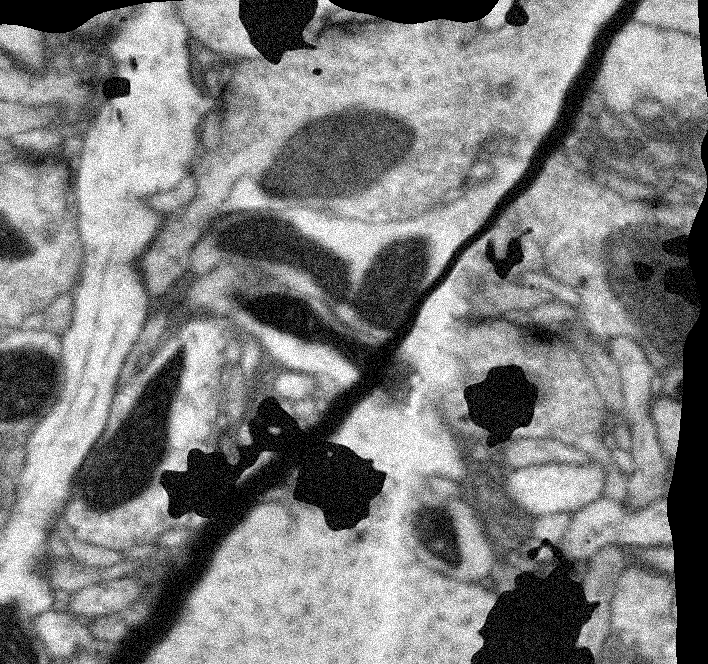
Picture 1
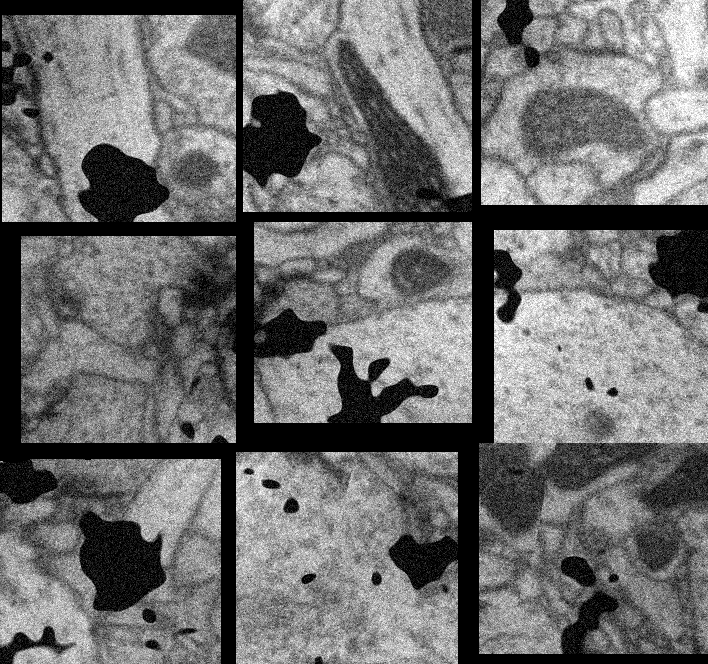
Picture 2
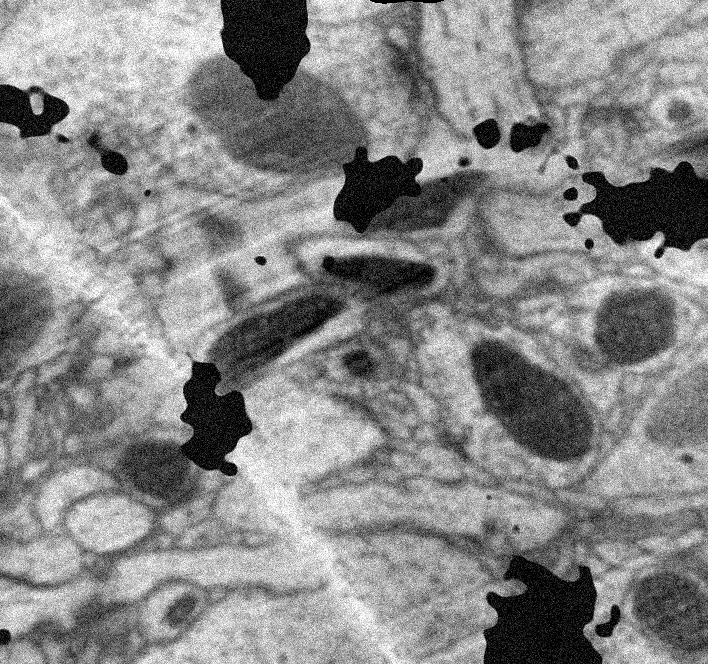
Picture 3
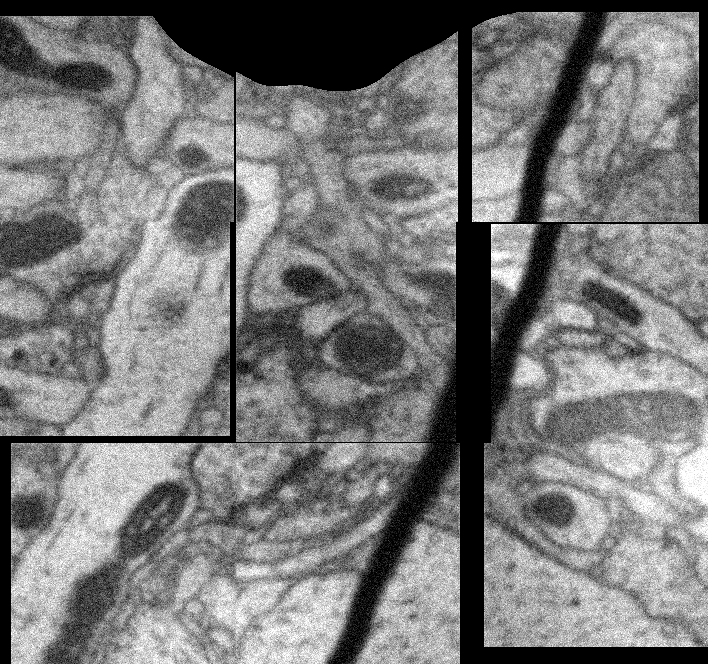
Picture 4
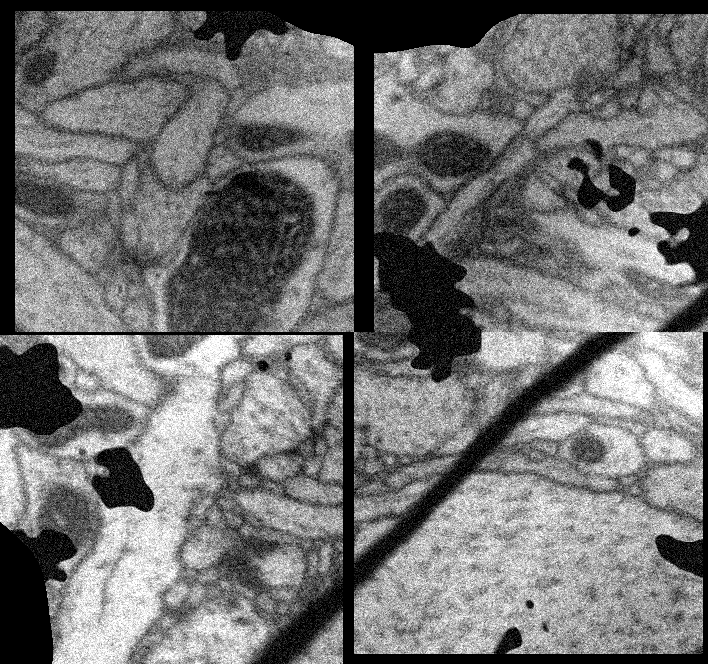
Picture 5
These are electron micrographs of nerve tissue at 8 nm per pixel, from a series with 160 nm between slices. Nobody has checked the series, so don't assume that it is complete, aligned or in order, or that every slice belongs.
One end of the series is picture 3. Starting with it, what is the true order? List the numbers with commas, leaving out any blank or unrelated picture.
3, 1, 2, 4, 5

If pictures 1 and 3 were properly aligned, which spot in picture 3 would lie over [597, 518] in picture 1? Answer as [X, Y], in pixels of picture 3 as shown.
[51, 553]

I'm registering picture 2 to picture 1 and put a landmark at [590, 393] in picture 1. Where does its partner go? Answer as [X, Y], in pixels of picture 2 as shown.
[510, 113]

